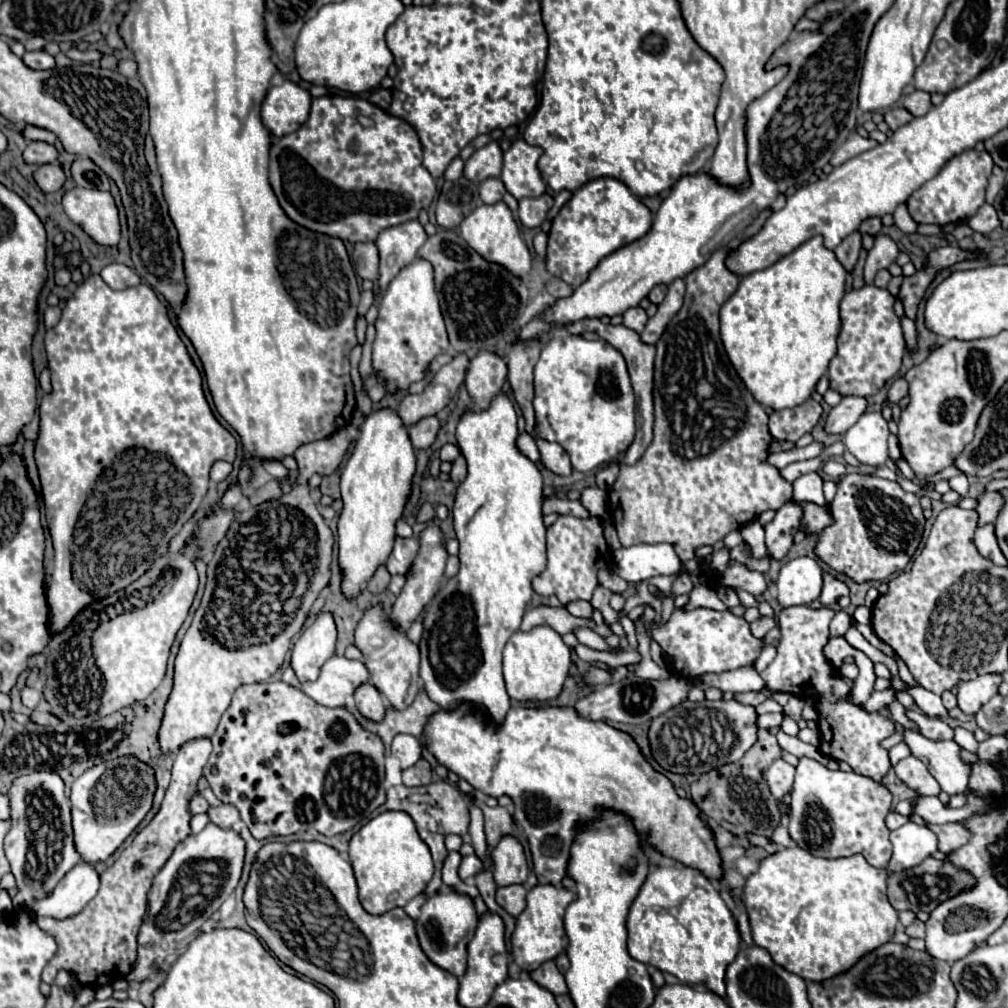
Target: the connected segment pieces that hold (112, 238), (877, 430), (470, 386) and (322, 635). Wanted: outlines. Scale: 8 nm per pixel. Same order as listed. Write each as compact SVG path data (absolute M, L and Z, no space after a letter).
M75 186L65 192L61 204L69 220L87 232L97 244L115 246L119 242L117 206L109 192Z
M865 412L845 434L847 450L867 466L883 466L889 458L887 452L887 420L881 412Z
M477 352L467 368L465 386L477 408L485 408L501 392L507 376L507 364L495 352Z
M323 612L317 616L313 624L309 624L301 636L297 638L291 652L291 666L297 674L297 680L315 680L319 676L319 668L329 660L335 652L337 642L337 624L331 612Z

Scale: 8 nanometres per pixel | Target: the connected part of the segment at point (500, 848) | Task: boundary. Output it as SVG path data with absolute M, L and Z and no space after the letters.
M505 834L499 844L491 852L493 858L493 876L497 886L509 886L509 884L525 884L527 880L527 860L521 842Z

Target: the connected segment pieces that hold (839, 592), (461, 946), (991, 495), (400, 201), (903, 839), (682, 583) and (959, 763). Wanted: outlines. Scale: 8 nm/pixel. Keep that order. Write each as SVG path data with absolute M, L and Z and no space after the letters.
M825 574L825 576L823 576L823 590L821 590L819 602L821 602L823 606L829 606L829 604L837 602L841 596L849 596L849 588L847 588L841 580Z
M437 892L421 906L421 916L415 920L417 938L427 958L439 968L461 978L467 968L467 942L471 938L471 926L477 926L477 914L473 900L457 892Z
M987 492L979 496L979 506L975 508L979 514L979 526L993 524L1001 508L1003 508L1003 496L999 492Z
M321 96L313 100L309 120L297 132L273 142L269 182L291 220L353 244L373 242L383 228L417 218L419 210L427 208L437 192L433 176L423 168L423 150L415 128L375 104L351 96Z
M907 822L905 826L891 832L891 844L893 854L885 866L889 874L919 866L919 862L937 850L937 836L925 826Z
M683 573L674 581L672 585L673 598L690 593L694 588L694 584L689 574Z
M915 730L905 732L905 744L911 748L911 754L925 762L931 776L939 782L941 790L949 796L971 794L969 774L971 764L961 758L961 746L953 740L927 740Z

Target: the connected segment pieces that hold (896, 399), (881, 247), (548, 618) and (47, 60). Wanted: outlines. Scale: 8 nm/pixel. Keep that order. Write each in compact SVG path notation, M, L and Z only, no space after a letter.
M897 378L893 384L891 384L891 388L889 388L889 392L887 392L887 400L893 404L893 416L895 418L899 418L899 402L901 402L901 398L907 394L907 382L903 380L903 378Z
M877 236L865 260L865 284L873 284L877 270L889 268L897 260L897 256L899 256L897 244L889 236Z
M535 606L535 608L529 608L525 612L525 616L523 616L521 630L531 630L533 626L539 626L539 624L547 624L553 630L557 630L559 634L573 632L575 628L581 628L581 626L591 628L601 638L607 638L607 636L613 634L607 622L603 622L603 624L597 626L593 622L593 618L577 618L577 616L569 614L565 606L559 606L559 608L553 608L553 606Z
M39 50L39 52L25 52L23 56L23 62L33 68L33 70L49 70L53 68L55 60L51 54L47 54L45 50Z

